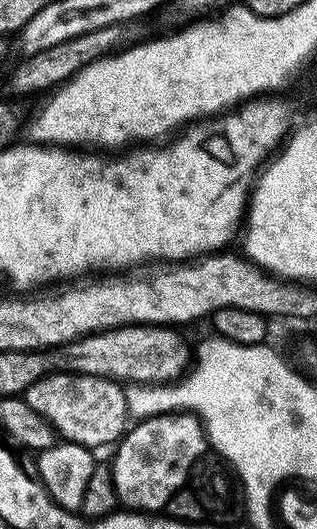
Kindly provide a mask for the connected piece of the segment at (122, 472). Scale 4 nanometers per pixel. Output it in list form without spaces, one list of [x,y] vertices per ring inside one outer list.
[[[187,412],[160,413],[134,425],[137,426],[116,442],[117,454],[111,460],[117,500],[129,511],[157,513],[164,510],[175,491],[186,488],[195,466],[202,460],[200,457],[207,450],[205,426],[197,414]]]

